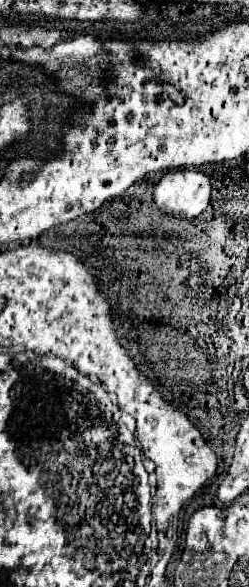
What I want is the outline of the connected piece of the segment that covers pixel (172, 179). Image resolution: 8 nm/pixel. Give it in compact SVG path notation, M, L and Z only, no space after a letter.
M199 169L165 173L155 185L153 199L163 213L171 217L193 219L211 203L211 179Z

